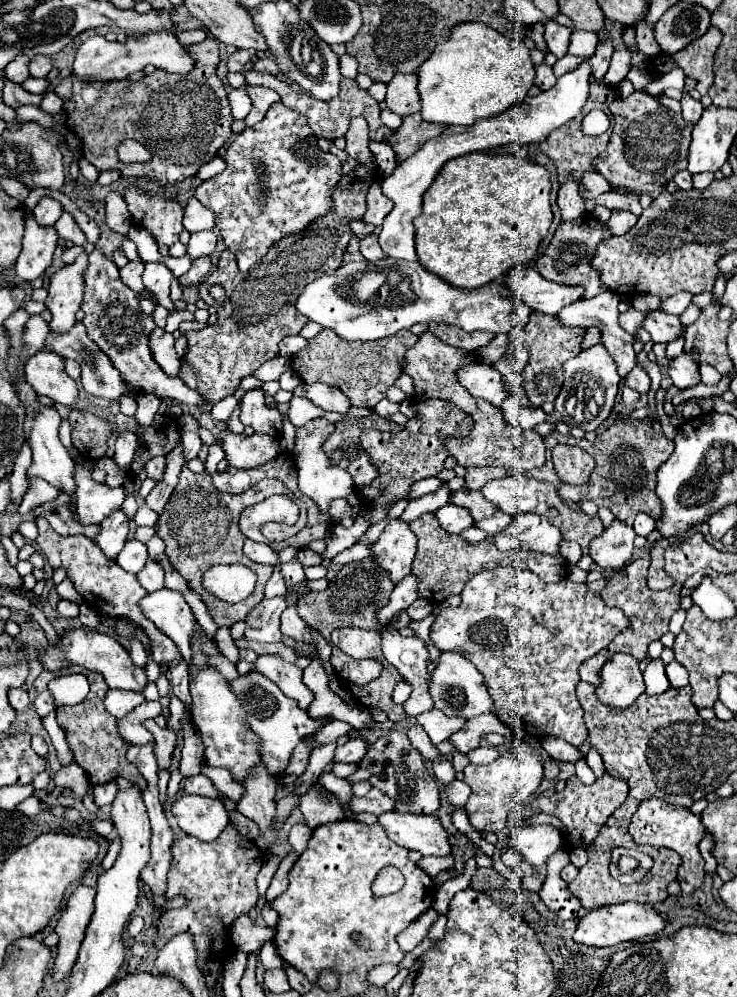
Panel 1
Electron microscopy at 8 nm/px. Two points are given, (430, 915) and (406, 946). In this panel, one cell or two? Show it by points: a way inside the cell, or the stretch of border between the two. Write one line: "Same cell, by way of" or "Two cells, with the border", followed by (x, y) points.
Same cell, by way of (416, 931)

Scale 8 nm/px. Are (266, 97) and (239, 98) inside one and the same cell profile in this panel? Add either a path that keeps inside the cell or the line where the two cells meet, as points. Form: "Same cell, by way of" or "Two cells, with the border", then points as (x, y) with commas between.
Two cells, with the border (245, 120), (245, 117), (247, 117), (247, 115), (251, 112), (252, 109), (252, 101), (251, 96), (248, 92), (248, 86)

